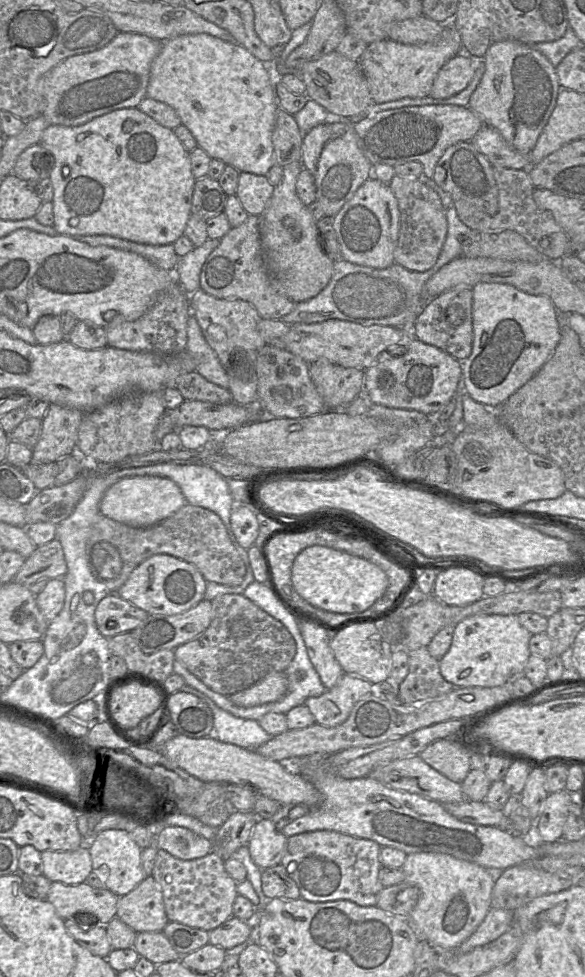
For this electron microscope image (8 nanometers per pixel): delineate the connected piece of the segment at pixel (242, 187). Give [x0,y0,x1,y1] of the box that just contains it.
[236,172,274,216]

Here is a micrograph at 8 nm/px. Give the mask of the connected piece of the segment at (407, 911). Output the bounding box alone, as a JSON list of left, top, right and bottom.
[376,882,420,918]

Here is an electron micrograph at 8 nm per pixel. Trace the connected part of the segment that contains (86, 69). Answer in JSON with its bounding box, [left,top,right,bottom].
[41,32,162,126]

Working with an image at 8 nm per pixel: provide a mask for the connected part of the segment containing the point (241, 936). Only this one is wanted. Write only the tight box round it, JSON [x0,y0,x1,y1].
[209,916,255,950]

